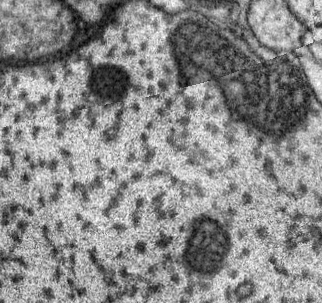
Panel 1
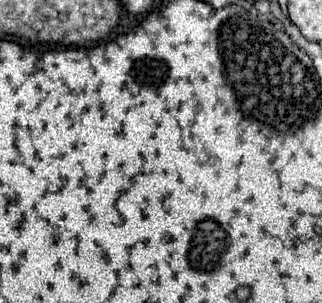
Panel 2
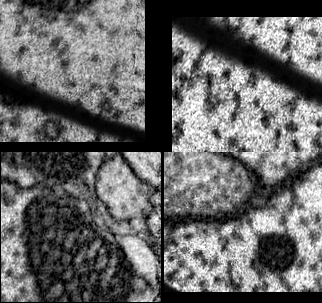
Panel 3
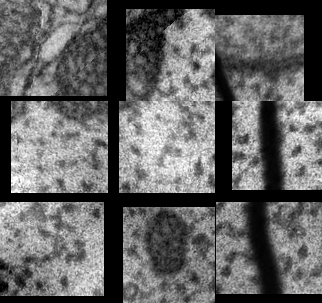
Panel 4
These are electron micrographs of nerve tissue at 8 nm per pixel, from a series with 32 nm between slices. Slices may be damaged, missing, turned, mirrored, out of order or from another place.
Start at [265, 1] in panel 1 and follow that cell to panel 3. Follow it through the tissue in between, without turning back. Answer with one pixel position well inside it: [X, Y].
[116, 184]

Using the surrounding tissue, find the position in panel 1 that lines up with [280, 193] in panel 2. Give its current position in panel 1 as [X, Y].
[279, 198]

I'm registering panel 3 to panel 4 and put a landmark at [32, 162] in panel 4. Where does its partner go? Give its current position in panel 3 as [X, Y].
[122, 57]

